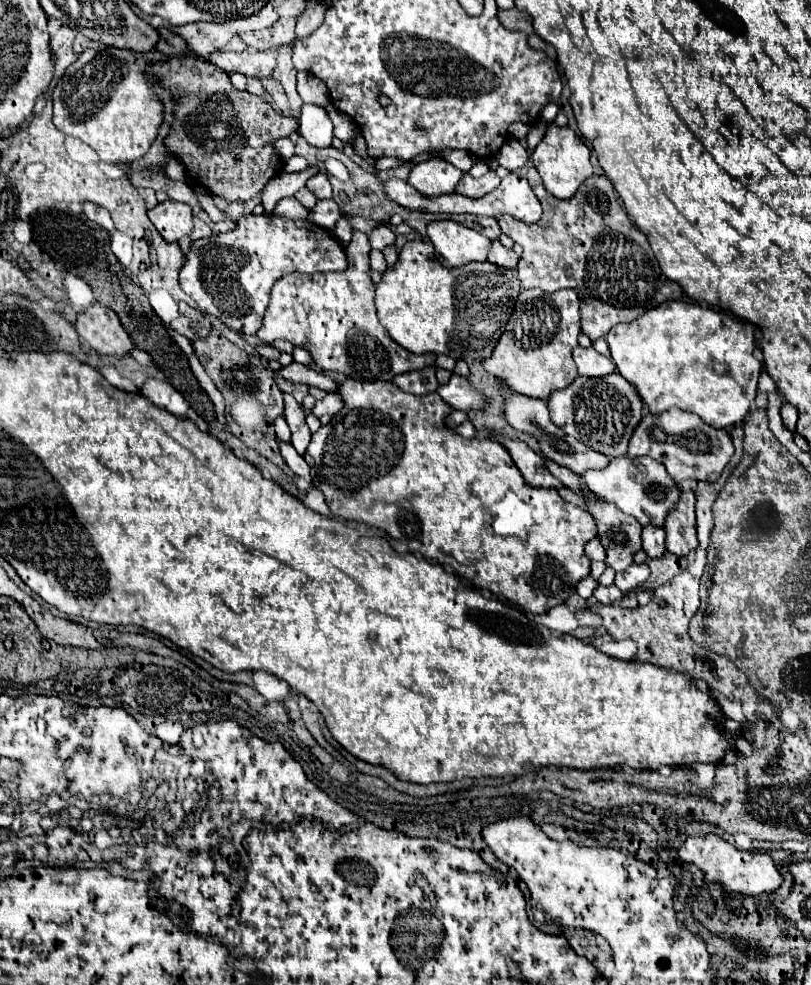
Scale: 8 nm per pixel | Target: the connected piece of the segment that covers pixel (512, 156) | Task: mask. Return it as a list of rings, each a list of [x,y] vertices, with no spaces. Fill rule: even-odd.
[[[509,139],[503,145],[503,149],[497,153],[497,161],[509,173],[515,173],[515,171],[519,171],[519,169],[525,167],[525,163],[529,161],[529,153],[521,147],[521,143],[517,139]]]

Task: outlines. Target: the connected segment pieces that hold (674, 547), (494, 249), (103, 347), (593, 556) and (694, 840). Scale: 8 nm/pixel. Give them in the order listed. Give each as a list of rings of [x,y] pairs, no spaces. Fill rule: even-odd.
[[[679,489],[679,503],[667,513],[665,523],[667,541],[665,547],[677,557],[687,555],[697,547],[697,525],[695,525],[695,495],[689,489]]]
[[[495,241],[495,243],[491,245],[491,251],[489,251],[487,259],[489,259],[489,261],[493,261],[495,265],[509,267],[509,269],[515,269],[515,265],[517,265],[517,261],[519,261],[517,253],[515,253],[513,249],[503,247],[499,241]]]
[[[91,303],[85,311],[77,313],[73,325],[79,337],[97,353],[121,357],[133,347],[117,315],[109,307],[103,307],[99,303]]]
[[[591,539],[587,545],[585,545],[585,551],[587,551],[587,557],[591,561],[605,561],[605,549],[601,547],[599,539]]]
[[[715,835],[689,837],[683,845],[683,849],[679,849],[679,857],[687,863],[695,863],[697,867],[701,867],[707,881],[719,881],[719,883],[723,883],[725,891],[731,891],[731,893],[759,895],[765,891],[777,891],[783,881],[781,873],[777,871],[775,861],[767,853],[739,851]]]

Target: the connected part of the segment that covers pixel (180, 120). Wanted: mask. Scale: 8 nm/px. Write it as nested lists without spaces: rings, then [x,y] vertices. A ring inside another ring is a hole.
[[[171,57],[167,63],[151,65],[145,59],[137,59],[137,63],[149,77],[159,77],[181,99],[181,109],[175,109],[175,121],[165,147],[183,161],[189,179],[205,187],[213,197],[249,201],[283,169],[283,159],[275,153],[273,143],[297,131],[299,123],[293,117],[277,113],[259,95],[237,91],[229,75],[211,61]]]

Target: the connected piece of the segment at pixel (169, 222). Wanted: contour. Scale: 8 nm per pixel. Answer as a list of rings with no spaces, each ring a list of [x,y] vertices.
[[[165,201],[157,207],[149,209],[149,219],[161,233],[161,237],[169,243],[179,241],[191,235],[193,229],[193,211],[187,203],[181,201]]]

